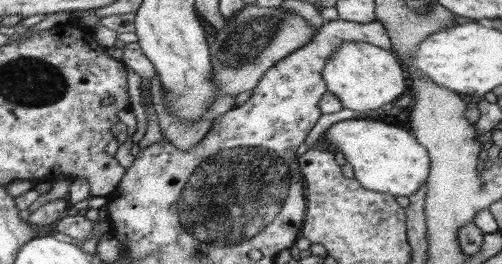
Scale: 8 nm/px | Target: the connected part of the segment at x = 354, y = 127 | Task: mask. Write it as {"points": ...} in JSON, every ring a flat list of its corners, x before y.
{"points":[[357,118,337,122,325,130,319,142,327,144,331,150,341,150,353,168,355,180,365,190,383,192,393,198,411,198,427,182,429,156,425,148,413,138,411,132,385,124,383,120,377,122,375,118]]}

